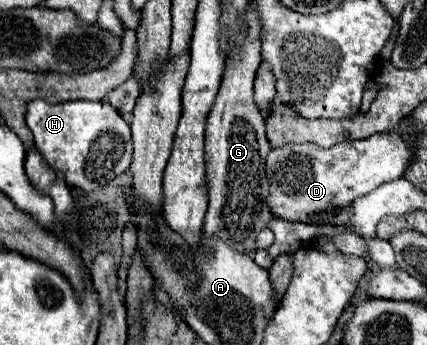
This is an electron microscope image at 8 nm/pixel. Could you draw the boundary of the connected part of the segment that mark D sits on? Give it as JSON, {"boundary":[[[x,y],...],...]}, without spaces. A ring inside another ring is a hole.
{"boundary":[[[400,130],[394,132],[386,132],[384,134],[374,134],[366,140],[348,140],[348,142],[340,142],[332,148],[322,148],[316,144],[284,144],[278,148],[272,148],[268,158],[266,158],[266,178],[270,184],[270,196],[268,196],[268,204],[270,204],[270,212],[276,218],[288,220],[288,222],[314,222],[318,224],[318,218],[324,212],[336,210],[336,208],[344,208],[348,206],[352,200],[372,192],[376,186],[384,184],[384,182],[392,182],[402,178],[408,162],[410,162],[410,136],[402,134]]]}

